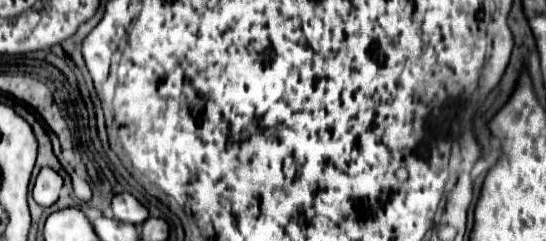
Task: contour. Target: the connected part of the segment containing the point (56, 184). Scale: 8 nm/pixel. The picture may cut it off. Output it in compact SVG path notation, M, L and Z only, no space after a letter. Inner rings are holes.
M42 168L36 178L32 196L42 208L48 208L58 200L60 188L62 188L62 178L52 168Z

